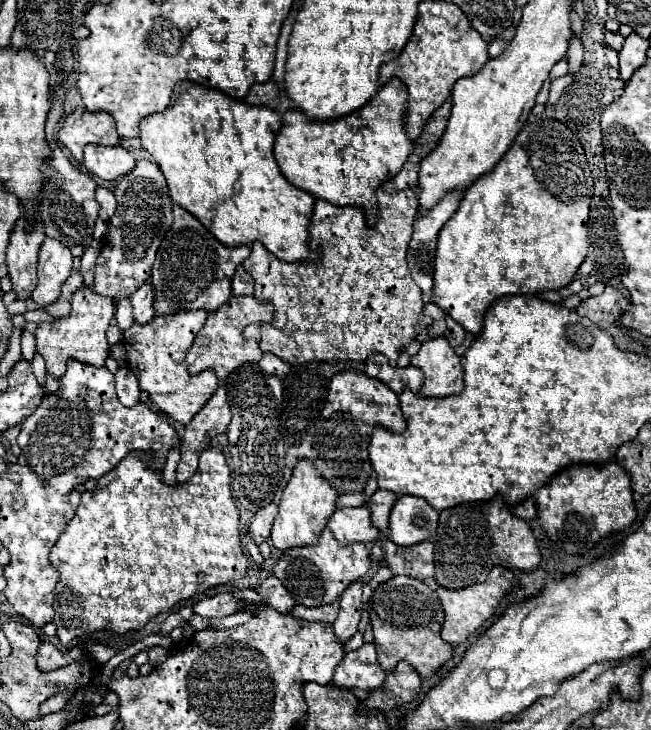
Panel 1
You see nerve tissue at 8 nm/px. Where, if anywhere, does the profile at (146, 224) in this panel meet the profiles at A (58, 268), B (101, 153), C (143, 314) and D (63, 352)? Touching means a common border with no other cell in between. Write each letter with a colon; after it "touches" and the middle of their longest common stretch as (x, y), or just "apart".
A: apart
B: touches (130, 169)
C: touches (139, 286)
D: touches (102, 294)

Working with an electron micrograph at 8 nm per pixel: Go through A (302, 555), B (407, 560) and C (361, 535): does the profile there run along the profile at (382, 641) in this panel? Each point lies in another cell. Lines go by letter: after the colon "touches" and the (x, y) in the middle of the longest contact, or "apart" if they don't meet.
A: apart
B: touches (408, 576)
C: apart

